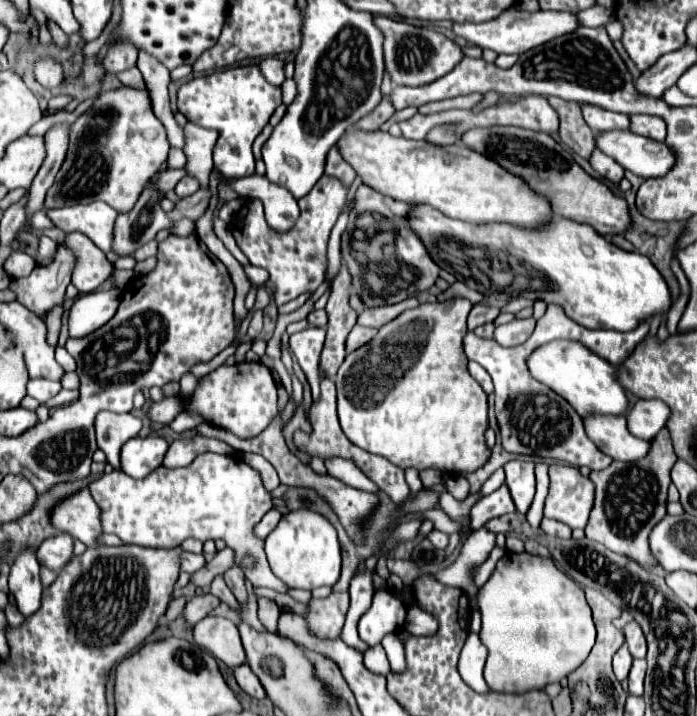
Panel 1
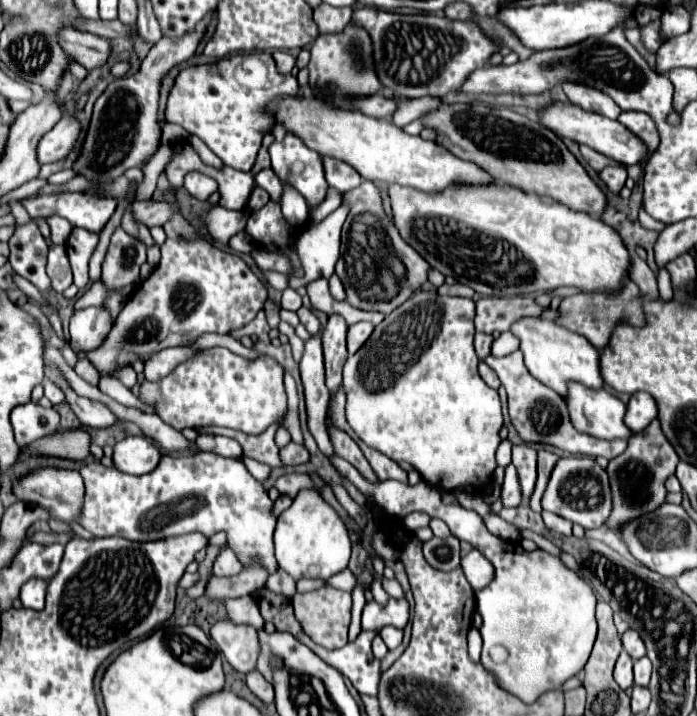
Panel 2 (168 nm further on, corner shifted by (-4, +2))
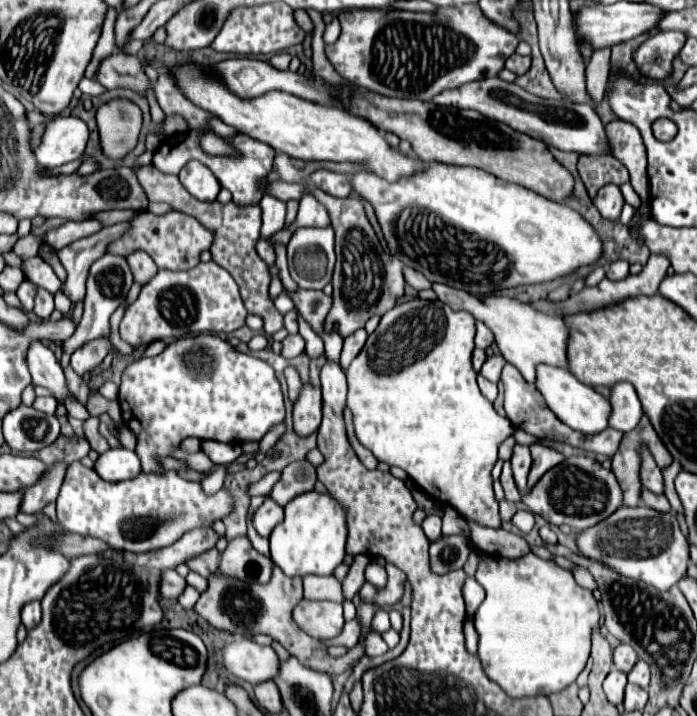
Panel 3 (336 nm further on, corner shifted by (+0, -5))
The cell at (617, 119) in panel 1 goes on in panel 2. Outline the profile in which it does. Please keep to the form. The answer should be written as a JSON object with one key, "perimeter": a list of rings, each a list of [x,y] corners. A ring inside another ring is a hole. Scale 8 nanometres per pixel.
{"perimeter":[[[563,84],[563,92],[567,94],[567,98],[573,104],[581,106],[587,112],[603,114],[611,120],[617,120],[619,114],[621,114],[619,106],[607,94],[603,94],[595,88],[589,88],[589,86],[583,86],[583,84]]]}

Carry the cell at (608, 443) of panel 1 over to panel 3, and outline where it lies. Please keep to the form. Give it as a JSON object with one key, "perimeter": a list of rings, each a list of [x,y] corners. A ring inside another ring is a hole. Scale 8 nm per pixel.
{"perimeter":[[[539,365],[539,369],[535,369],[535,371],[537,371],[535,387],[541,391],[549,409],[565,425],[569,425],[575,431],[587,433],[587,435],[607,429],[607,419],[609,419],[609,413],[611,413],[611,405],[603,395],[599,395],[593,387],[577,381],[567,369],[555,369],[553,365]]]}

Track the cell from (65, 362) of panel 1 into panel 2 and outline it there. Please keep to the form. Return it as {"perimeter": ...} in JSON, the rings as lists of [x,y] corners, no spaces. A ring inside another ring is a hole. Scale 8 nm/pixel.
{"perimeter":[[[85,358],[77,360],[77,364],[75,364],[75,372],[77,372],[81,378],[85,378],[87,382],[93,382],[93,384],[95,384],[95,368],[91,366],[89,360],[85,360]]]}

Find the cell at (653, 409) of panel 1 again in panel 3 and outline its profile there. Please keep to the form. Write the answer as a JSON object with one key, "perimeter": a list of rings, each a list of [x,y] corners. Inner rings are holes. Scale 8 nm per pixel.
{"perimeter":[[[621,381],[619,385],[611,387],[611,417],[609,417],[609,427],[617,429],[617,431],[631,431],[635,429],[635,425],[639,423],[643,409],[641,409],[641,401],[633,389],[631,383]]]}

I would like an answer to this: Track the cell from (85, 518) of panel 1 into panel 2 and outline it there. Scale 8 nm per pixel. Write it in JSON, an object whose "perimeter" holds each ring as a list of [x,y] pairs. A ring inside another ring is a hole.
{"perimeter":[[[43,468],[37,470],[25,478],[21,478],[15,486],[13,492],[19,500],[23,502],[35,502],[37,506],[49,510],[51,518],[59,522],[77,522],[81,508],[83,508],[83,494],[85,494],[85,484],[79,472],[75,470],[55,470],[55,468]]]}

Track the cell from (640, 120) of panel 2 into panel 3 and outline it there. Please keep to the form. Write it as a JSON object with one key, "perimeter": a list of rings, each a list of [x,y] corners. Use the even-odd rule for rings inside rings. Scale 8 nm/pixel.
{"perimeter":[[[615,119],[609,125],[605,125],[605,133],[609,139],[611,155],[629,169],[633,189],[643,201],[647,201],[649,199],[647,153],[639,129],[627,121]]]}

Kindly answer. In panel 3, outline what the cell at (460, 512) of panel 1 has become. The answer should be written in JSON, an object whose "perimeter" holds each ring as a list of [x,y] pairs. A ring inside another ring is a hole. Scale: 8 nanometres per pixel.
{"perimeter":[[[479,551],[481,563],[475,579],[485,589],[485,601],[475,613],[479,633],[479,659],[489,679],[505,689],[511,697],[551,695],[569,687],[585,669],[591,651],[591,633],[599,625],[599,605],[591,591],[577,585],[571,571],[553,561],[545,561],[535,553],[519,559],[505,559]]]}

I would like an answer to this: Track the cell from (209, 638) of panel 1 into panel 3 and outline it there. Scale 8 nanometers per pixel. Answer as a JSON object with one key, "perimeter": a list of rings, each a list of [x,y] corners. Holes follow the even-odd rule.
{"perimeter":[[[235,639],[229,643],[223,649],[223,661],[235,677],[251,685],[271,681],[271,677],[279,671],[277,653],[271,647],[257,645],[251,639]]]}

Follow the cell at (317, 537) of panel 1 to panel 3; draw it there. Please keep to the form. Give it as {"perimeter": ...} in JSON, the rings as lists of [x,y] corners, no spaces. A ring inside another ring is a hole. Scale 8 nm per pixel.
{"perimeter":[[[303,493],[285,505],[285,519],[273,529],[271,559],[289,577],[305,575],[331,575],[333,569],[343,563],[345,557],[347,523],[343,505],[331,499],[329,493]]]}

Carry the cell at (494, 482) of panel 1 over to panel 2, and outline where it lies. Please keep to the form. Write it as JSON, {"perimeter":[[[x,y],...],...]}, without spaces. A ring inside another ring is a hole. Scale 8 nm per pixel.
{"perimeter":[[[503,440],[499,450],[497,450],[497,464],[501,468],[507,468],[511,464],[511,444],[507,440]]]}

